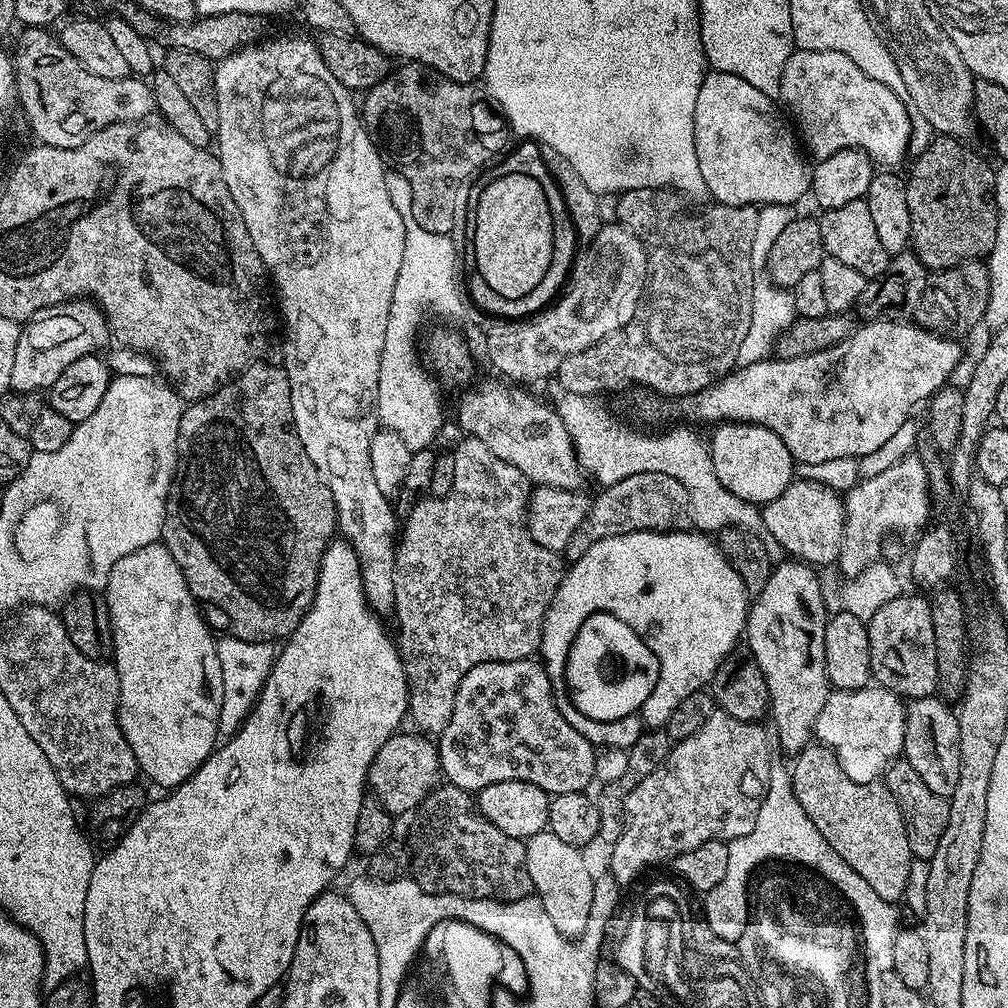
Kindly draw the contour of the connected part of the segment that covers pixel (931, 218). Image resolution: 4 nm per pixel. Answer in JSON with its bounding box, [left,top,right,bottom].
[904,135,998,270]

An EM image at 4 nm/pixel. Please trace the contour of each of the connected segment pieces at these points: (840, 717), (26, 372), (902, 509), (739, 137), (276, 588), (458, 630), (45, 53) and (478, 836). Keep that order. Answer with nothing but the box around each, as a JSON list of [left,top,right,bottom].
[[814,686,906,784],[10,298,110,392],[838,454,929,578],[694,70,812,206],[160,362,338,642],[394,435,566,737],[14,26,156,148],[406,782,532,900]]

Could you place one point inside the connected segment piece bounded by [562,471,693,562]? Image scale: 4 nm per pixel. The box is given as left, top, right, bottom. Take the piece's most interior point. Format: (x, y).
(646, 502)

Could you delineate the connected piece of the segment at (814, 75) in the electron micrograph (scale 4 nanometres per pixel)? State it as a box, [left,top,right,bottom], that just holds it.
[779,50,914,166]

